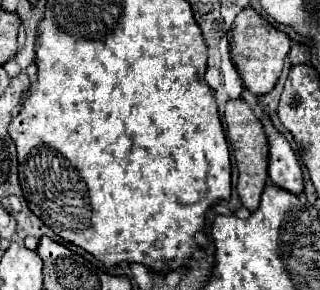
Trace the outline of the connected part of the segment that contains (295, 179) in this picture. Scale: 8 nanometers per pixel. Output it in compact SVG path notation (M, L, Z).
M262 114L262 124L268 134L268 142L270 142L270 170L268 170L270 182L296 196L304 194L302 170L300 170L300 164L298 164L290 144L286 142L286 138L282 134L278 134L278 130L272 126L272 122L266 114Z

